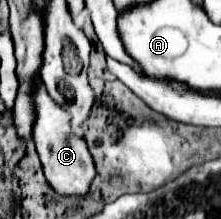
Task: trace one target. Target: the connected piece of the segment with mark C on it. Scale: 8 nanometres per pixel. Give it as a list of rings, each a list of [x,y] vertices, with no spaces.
[[[38,80],[38,98],[34,98],[34,106],[38,106],[38,114],[34,120],[32,140],[36,142],[36,150],[42,160],[46,180],[58,194],[64,196],[86,194],[96,172],[94,160],[88,152],[84,138],[74,134],[74,130],[70,128],[70,114],[66,114],[66,110],[46,94],[46,86],[42,86],[42,80]]]

